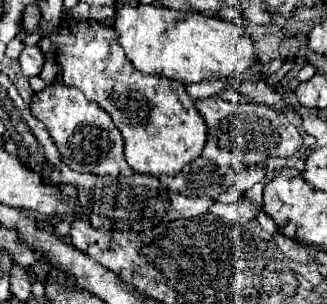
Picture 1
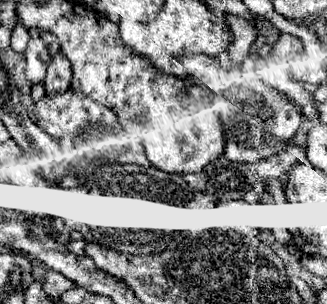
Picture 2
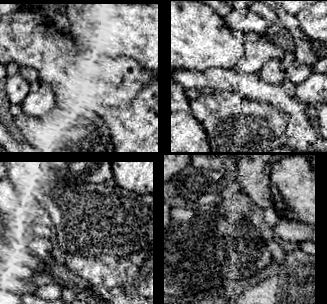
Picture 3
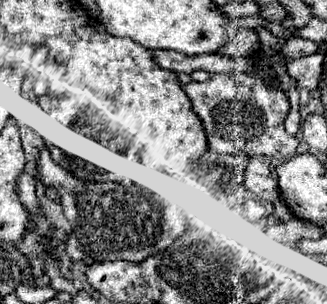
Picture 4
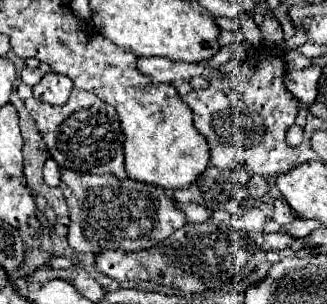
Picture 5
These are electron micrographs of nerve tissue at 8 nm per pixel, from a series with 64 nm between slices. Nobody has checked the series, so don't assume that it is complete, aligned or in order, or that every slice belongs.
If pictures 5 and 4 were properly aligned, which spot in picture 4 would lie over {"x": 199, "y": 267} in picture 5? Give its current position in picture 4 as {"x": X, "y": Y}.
{"x": 198, "y": 281}

